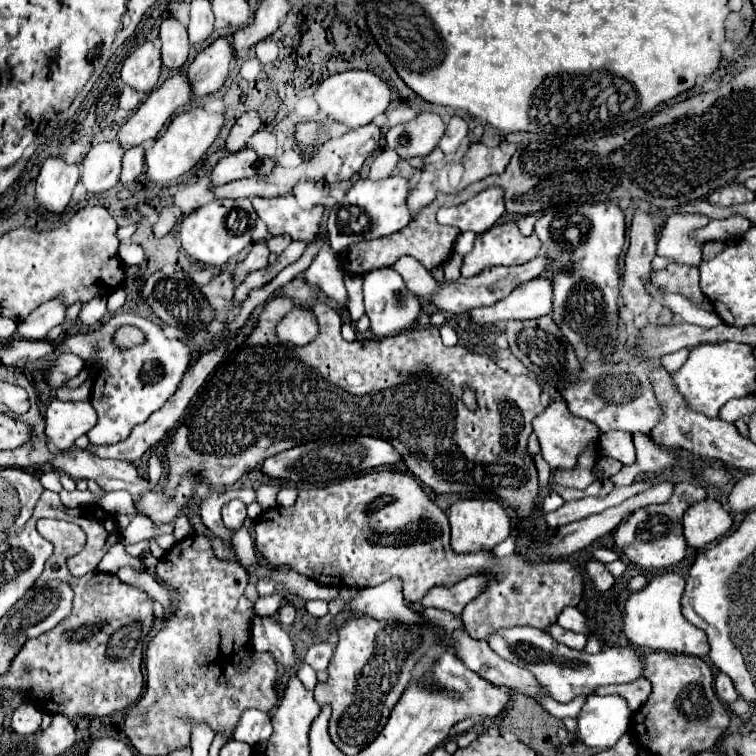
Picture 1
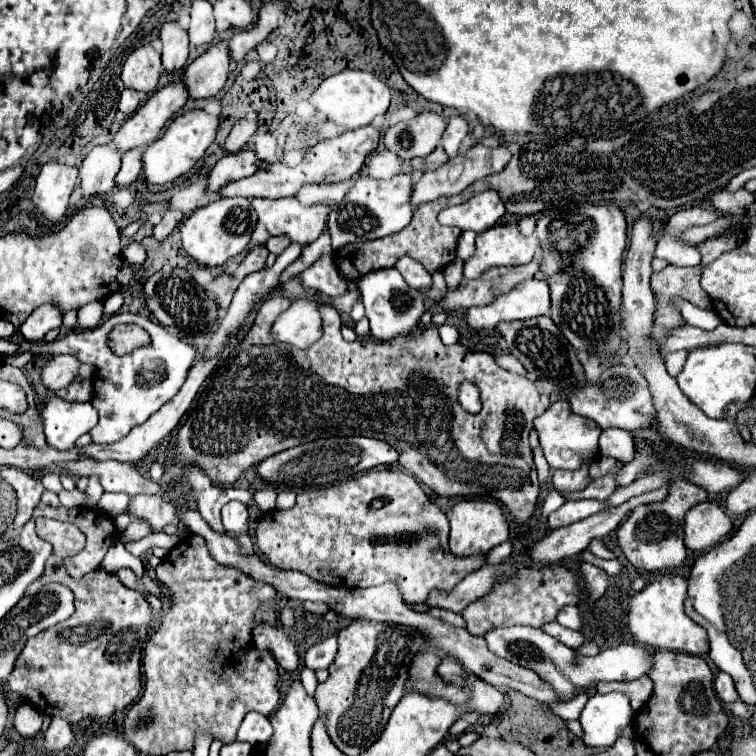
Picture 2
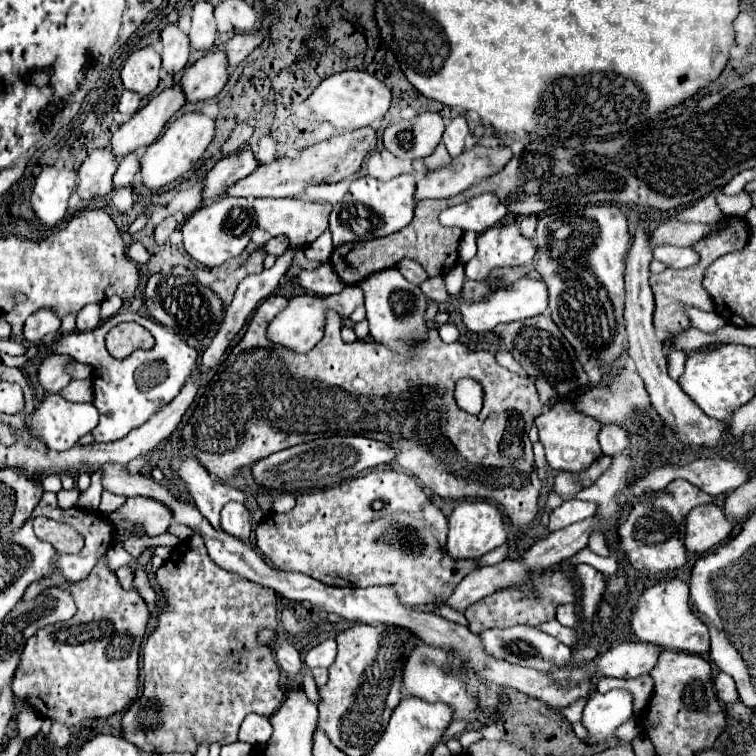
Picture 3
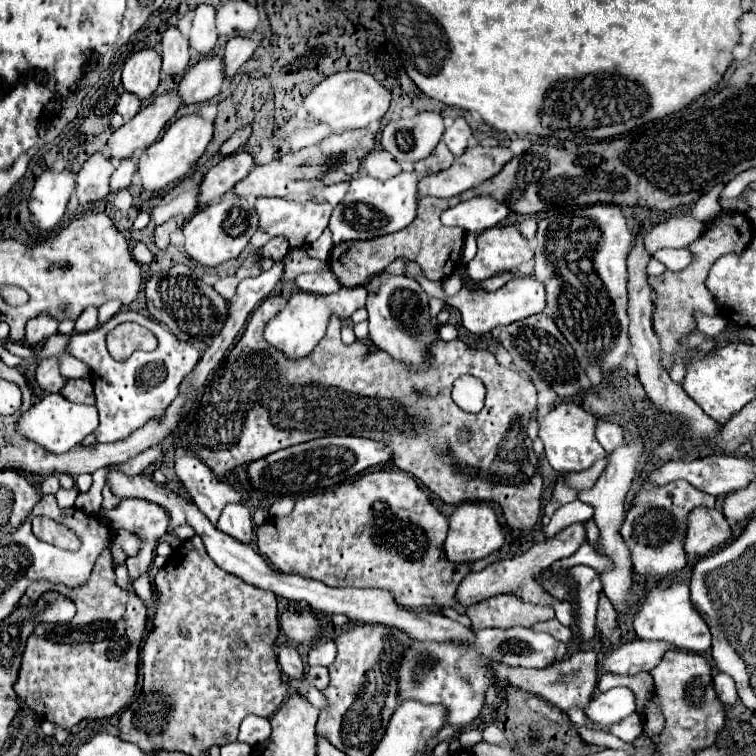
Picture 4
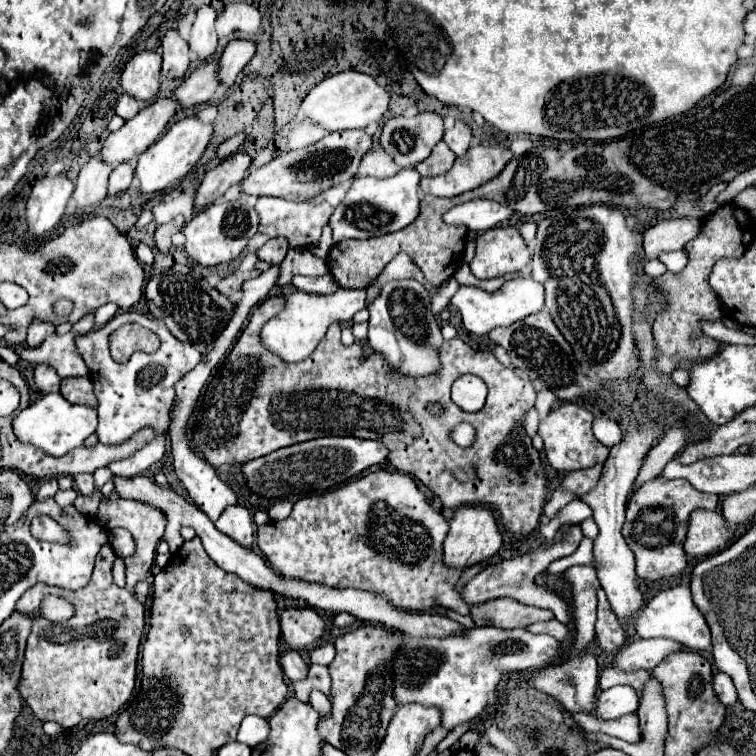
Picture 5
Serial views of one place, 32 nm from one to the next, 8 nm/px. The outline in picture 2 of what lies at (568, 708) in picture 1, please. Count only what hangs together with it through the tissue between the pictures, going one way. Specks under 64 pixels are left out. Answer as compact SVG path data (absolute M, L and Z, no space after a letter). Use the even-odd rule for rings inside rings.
M582 694L582 696L574 698L572 702L566 702L566 704L550 704L550 708L552 708L554 714L558 714L558 716L564 718L564 720L578 720L586 700L588 700L588 696Z

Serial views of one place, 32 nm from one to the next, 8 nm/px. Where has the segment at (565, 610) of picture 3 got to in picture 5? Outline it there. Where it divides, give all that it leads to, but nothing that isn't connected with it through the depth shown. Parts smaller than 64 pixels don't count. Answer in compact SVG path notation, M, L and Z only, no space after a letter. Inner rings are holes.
M572 526L566 534L564 534L564 540L560 542L554 542L554 544L548 544L548 546L540 546L538 550L530 552L530 554L524 554L524 556L518 556L518 558L512 558L512 560L504 560L500 564L494 564L494 566L486 566L480 574L476 574L462 590L462 596L468 604L482 604L482 602L488 602L488 600L494 600L494 598L514 598L518 602L524 602L524 604L530 604L530 606L538 606L538 608L548 608L554 612L554 616L562 622L562 624L568 624L570 620L570 614L568 614L568 604L564 600L560 600L556 594L548 591L544 587L540 587L535 582L536 572L544 572L548 568L548 564L552 560L558 560L562 556L570 556L580 540L584 538L580 526Z

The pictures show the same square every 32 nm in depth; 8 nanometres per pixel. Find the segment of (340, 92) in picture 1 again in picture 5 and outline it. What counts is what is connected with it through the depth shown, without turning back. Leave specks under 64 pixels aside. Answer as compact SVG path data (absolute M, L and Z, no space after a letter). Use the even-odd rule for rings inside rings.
M356 70L334 74L320 84L316 84L308 96L302 100L302 114L310 118L314 124L320 124L328 132L336 130L352 130L352 128L366 128L372 122L378 122L384 112L388 110L388 92L372 80L368 74L360 74Z

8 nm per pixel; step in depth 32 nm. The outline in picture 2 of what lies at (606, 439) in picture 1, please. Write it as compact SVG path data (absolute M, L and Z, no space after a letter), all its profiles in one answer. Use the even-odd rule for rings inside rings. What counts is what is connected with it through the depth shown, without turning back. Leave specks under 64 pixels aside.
M606 428L600 434L600 455L629 463L634 458L632 434L620 428Z

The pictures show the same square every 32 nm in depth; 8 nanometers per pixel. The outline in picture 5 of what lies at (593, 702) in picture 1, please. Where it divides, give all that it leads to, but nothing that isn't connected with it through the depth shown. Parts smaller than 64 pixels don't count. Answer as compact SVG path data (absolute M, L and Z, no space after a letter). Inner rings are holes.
M612 686L598 694L596 716L604 720L616 720L624 714L636 712L638 708L638 692L632 686Z

